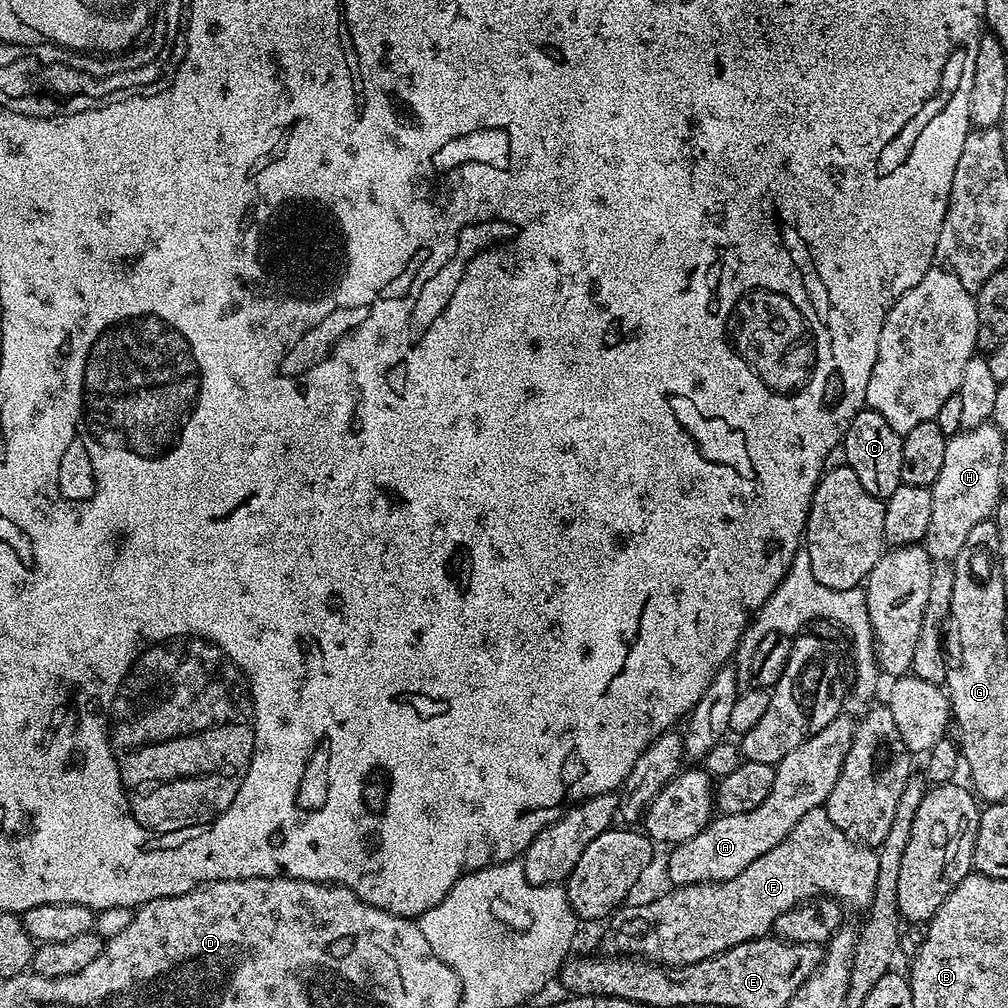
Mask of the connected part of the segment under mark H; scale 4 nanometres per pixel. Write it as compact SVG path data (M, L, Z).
M991 422L977 428L961 430L955 436L948 437L942 474L938 474L930 489L930 526L926 526L922 541L933 562L955 561L958 550L962 550L966 537L970 535L970 530L974 530L978 522L991 517L996 503L1002 499L1000 467L1005 446L1005 433Z

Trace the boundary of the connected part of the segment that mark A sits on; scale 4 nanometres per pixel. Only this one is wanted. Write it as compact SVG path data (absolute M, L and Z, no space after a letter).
M847 714L836 716L834 722L830 722L830 726L818 730L818 734L814 734L809 740L802 742L802 746L798 746L798 750L790 750L790 754L786 754L786 758L782 758L779 764L775 765L774 786L770 790L766 802L762 802L762 806L737 816L717 815L709 820L708 825L701 832L694 834L694 838L675 845L669 851L672 853L666 856L670 884L672 886L703 884L734 878L738 874L742 874L742 870L750 862L754 862L766 850L776 846L802 818L802 814L806 814L815 808L825 807L830 790L834 790L834 782L838 782L838 774L846 762L846 754L850 750L852 739L856 737L857 727L857 721L855 719L852 721Z

